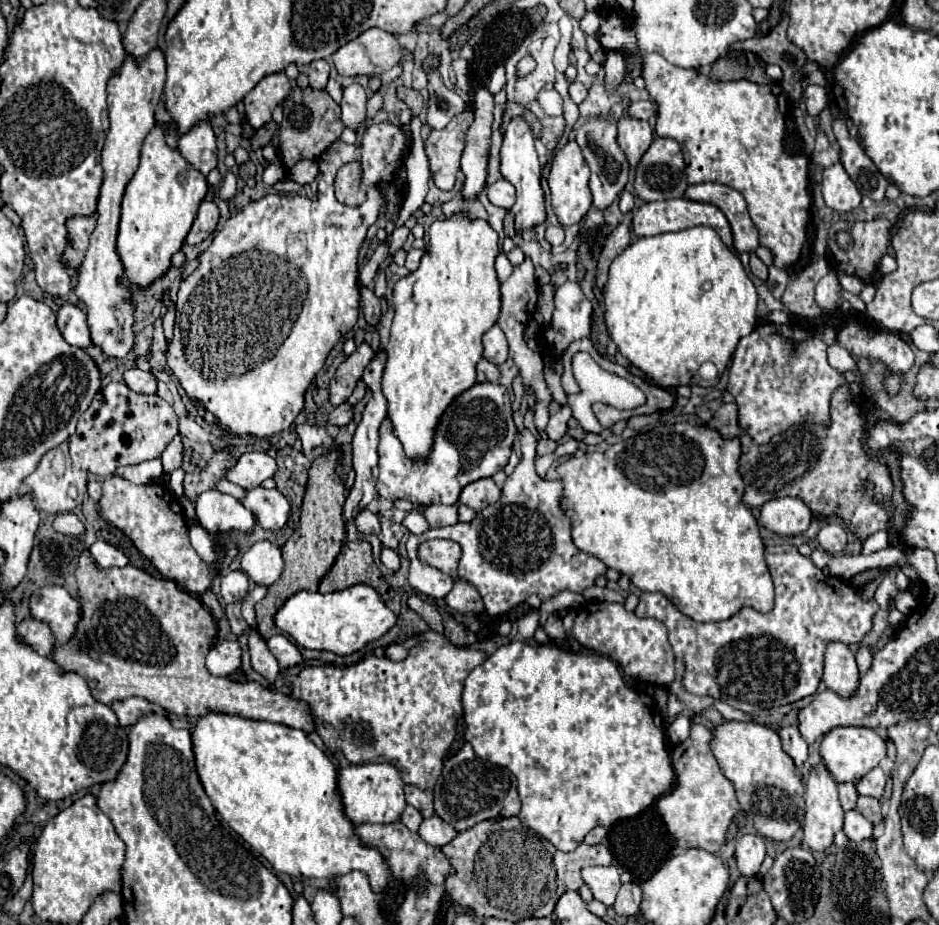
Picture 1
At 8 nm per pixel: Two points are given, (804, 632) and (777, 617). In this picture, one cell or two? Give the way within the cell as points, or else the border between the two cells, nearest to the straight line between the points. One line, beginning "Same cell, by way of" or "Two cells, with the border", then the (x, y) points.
Same cell, by way of (800, 633)

